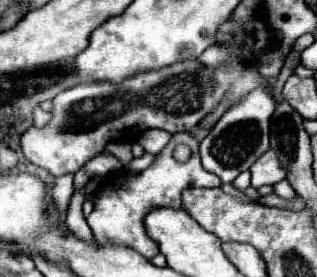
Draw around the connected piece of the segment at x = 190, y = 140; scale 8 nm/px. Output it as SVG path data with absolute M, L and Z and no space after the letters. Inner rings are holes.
M175 133L167 147L155 157L153 165L137 175L129 175L127 171L119 171L105 177L105 183L95 199L95 209L87 217L89 227L93 229L97 245L123 245L135 249L145 259L153 259L159 253L159 245L147 235L143 227L145 211L167 205L167 207L181 207L181 191L187 187L219 187L221 181L217 175L203 169L199 159L199 141L191 133ZM185 143L191 147L193 155L187 163L179 163L173 159L175 145Z

